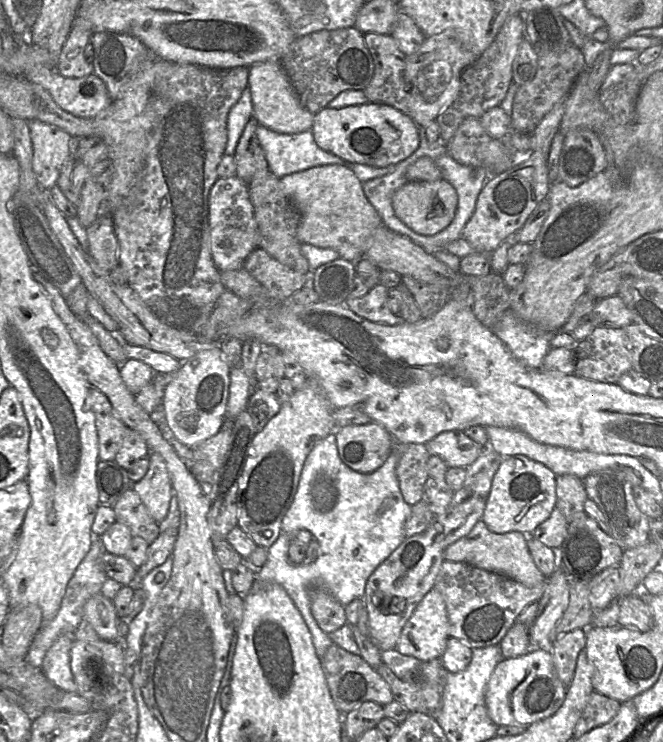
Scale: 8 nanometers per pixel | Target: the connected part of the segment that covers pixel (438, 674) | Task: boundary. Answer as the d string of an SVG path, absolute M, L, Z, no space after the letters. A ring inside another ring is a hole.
M440 659L421 662L409 680L397 677L384 663L377 672L388 683L395 701L410 712L437 718L442 708L446 674L449 673Z

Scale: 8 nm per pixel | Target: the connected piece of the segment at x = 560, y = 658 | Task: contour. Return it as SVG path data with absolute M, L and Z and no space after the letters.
M576 629L555 636L548 646L554 670L565 687L574 677L578 654L585 648L586 630Z

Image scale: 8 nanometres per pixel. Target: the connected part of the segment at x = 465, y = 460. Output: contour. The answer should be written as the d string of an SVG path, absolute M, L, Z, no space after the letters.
M444 431L426 443L431 456L440 457L449 468L467 467L483 452L484 446L469 438L464 431Z

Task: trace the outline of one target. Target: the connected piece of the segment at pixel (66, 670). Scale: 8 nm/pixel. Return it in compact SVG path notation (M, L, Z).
M70 634L59 637L45 654L42 670L48 680L61 690L77 693L71 671L70 650L74 638Z

